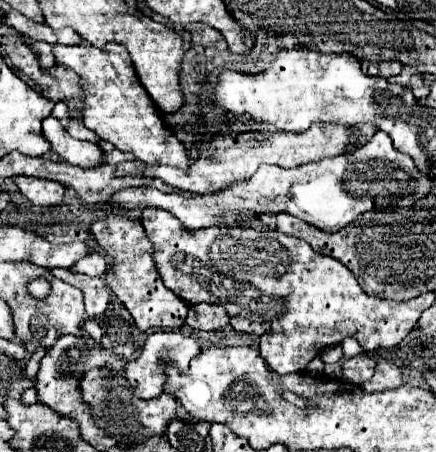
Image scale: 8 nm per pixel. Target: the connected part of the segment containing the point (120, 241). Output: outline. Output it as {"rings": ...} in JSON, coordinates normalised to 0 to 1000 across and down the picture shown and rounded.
{"rings":[[[243,476],[211,493],[206,515],[225,533],[225,542],[257,569],[257,591],[243,604],[248,635],[266,648],[266,657],[289,675],[307,715],[321,732],[339,732],[349,723],[367,728],[408,728],[422,719],[431,675],[408,662],[385,635],[376,635],[353,577],[349,577],[349,542],[335,529],[330,502],[317,485],[298,485],[294,476]]]}

